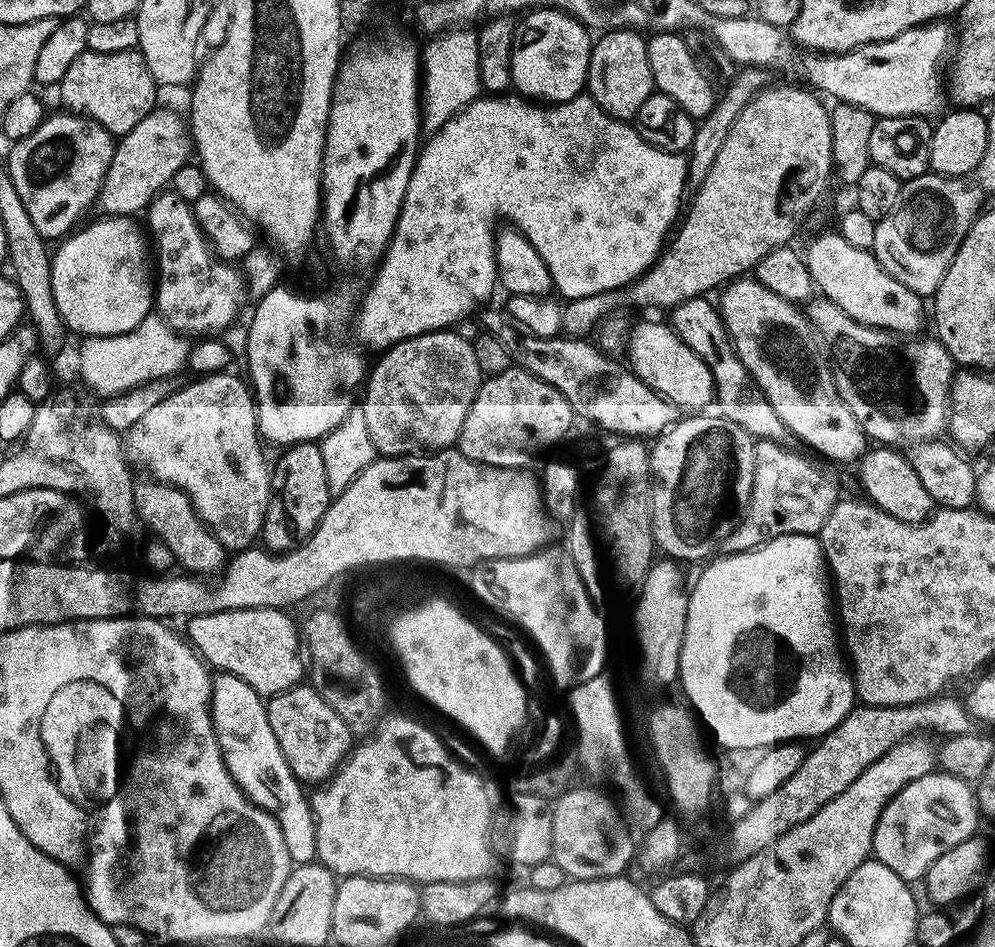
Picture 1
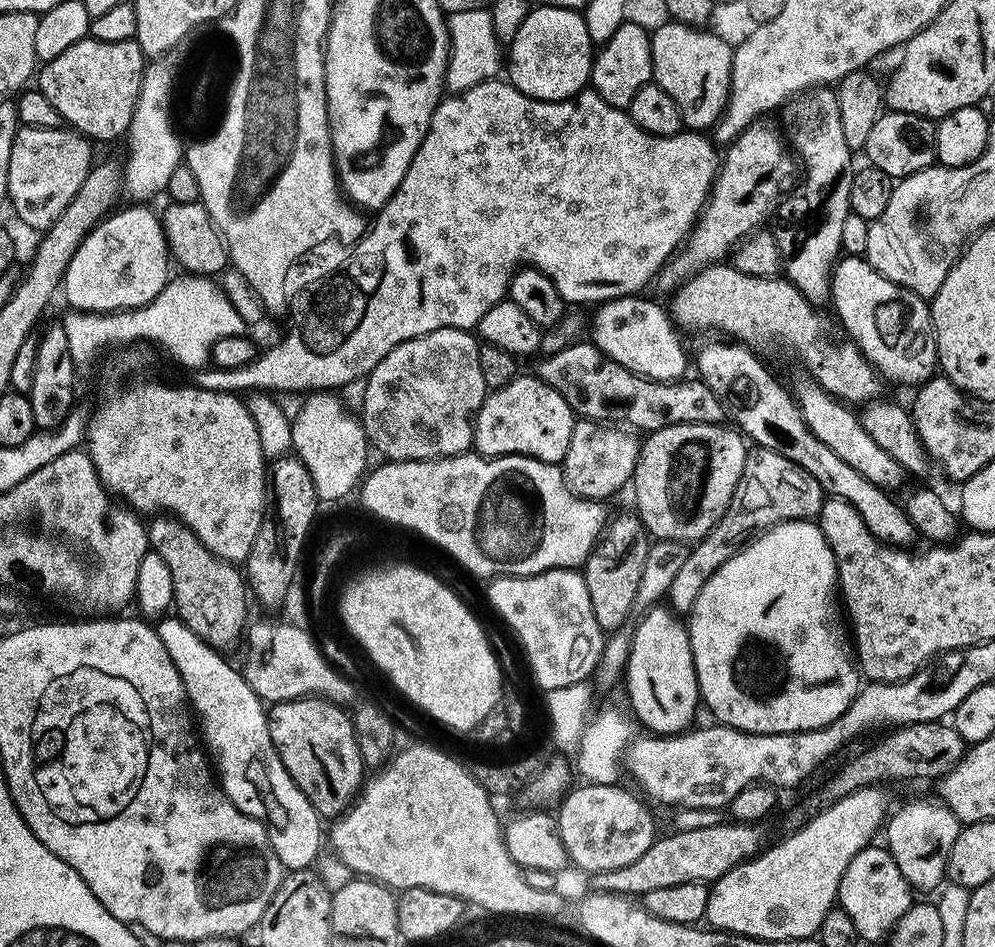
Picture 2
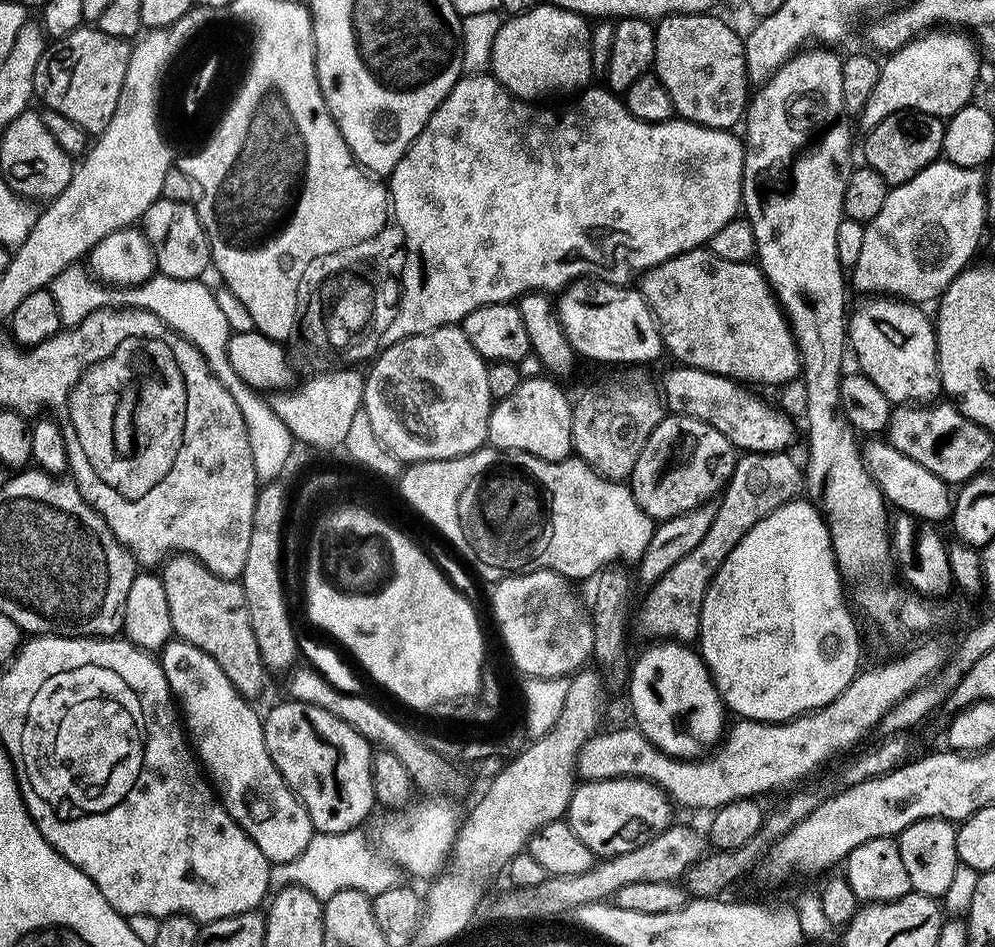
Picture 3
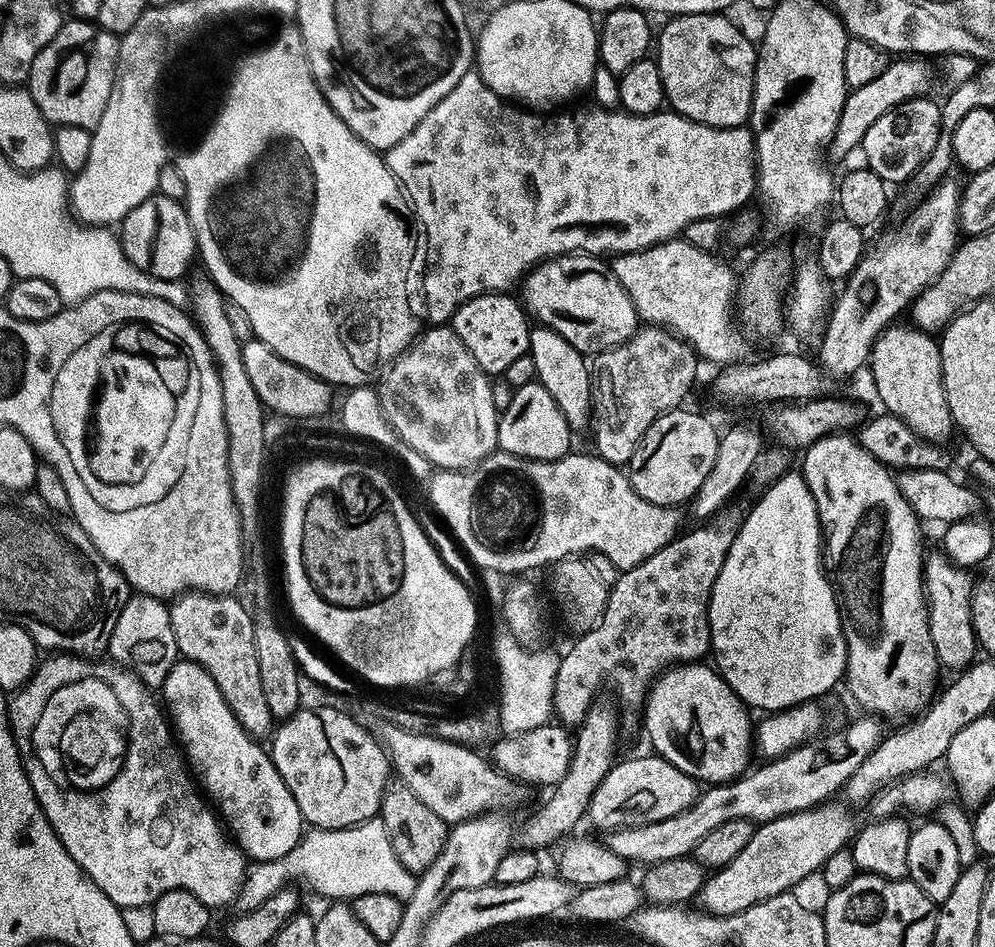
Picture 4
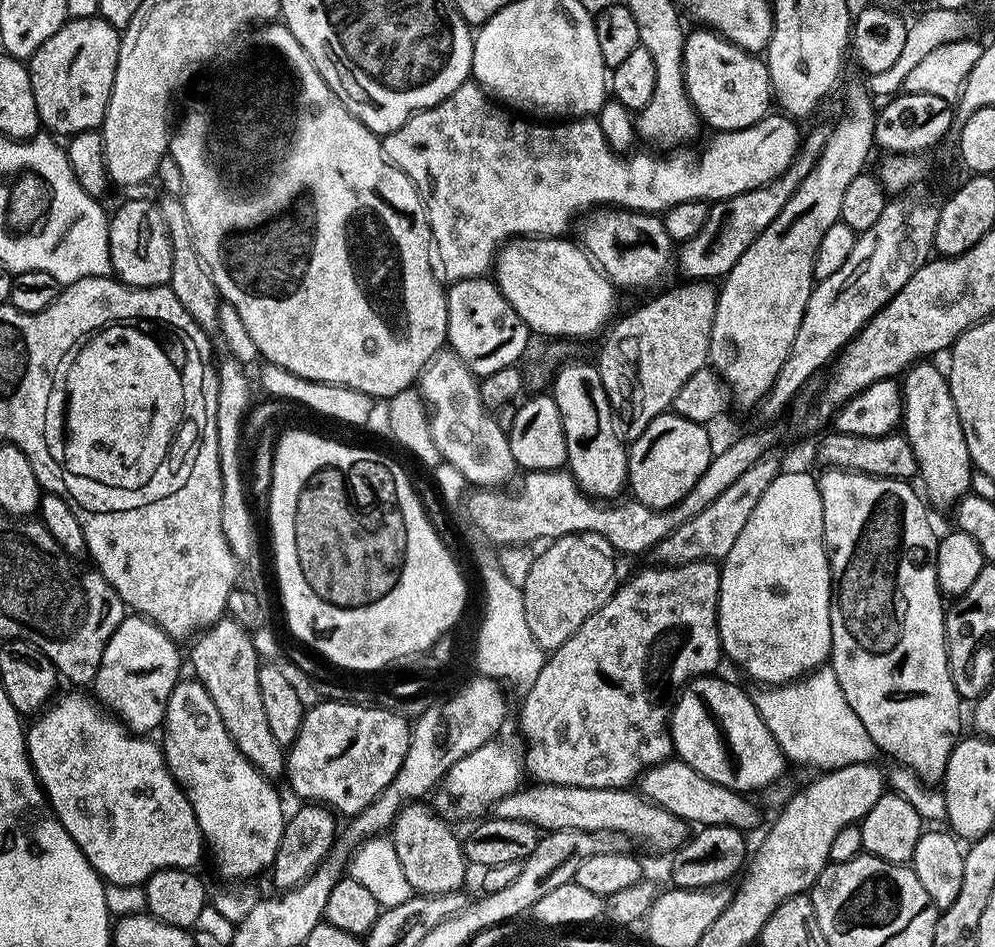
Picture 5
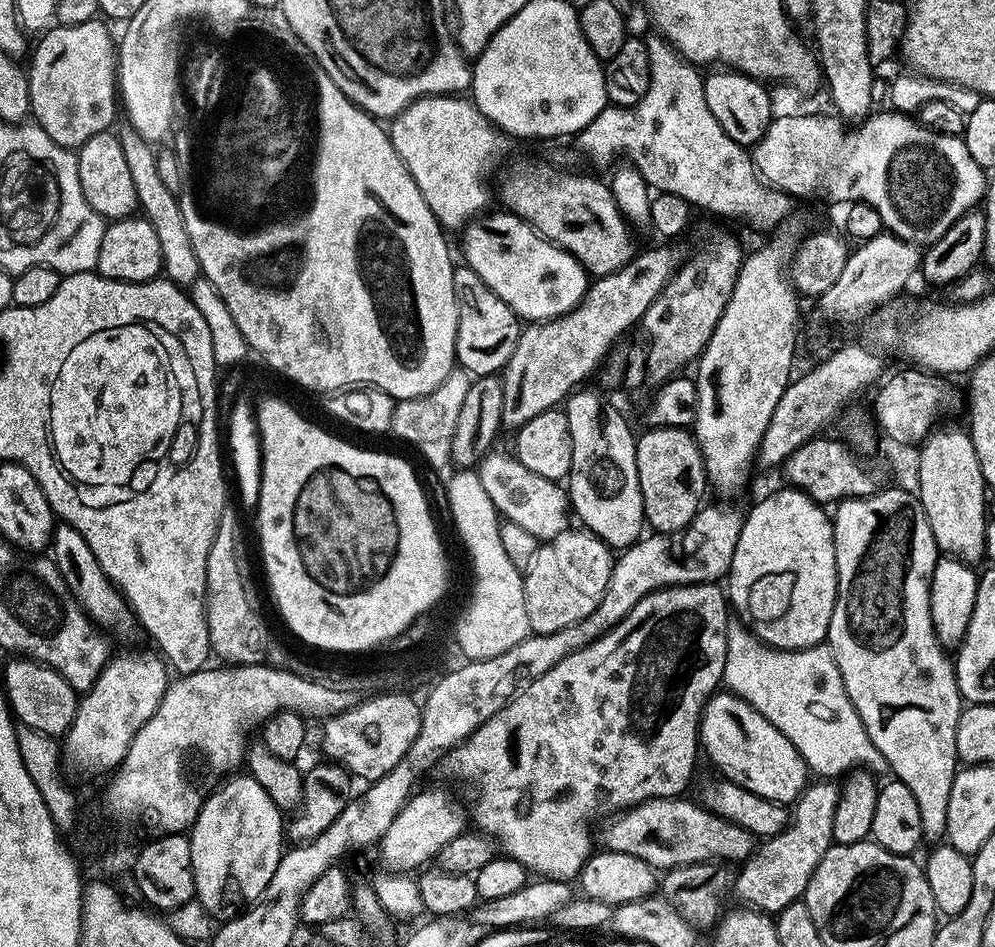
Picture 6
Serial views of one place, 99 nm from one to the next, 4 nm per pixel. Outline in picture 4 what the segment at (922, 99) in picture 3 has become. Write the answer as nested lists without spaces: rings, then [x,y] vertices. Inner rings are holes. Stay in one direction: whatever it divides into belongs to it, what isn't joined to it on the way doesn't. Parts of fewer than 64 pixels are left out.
[[[896,58],[889,63],[886,70],[882,70],[882,74],[878,74],[878,78],[874,78],[874,82],[866,82],[866,86],[851,89],[848,97],[844,100],[842,106],[842,118],[838,118],[838,130],[834,130],[832,135],[832,143],[830,145],[830,156],[836,160],[844,160],[852,151],[859,149],[864,143],[864,135],[866,130],[870,130],[870,126],[874,126],[874,122],[878,122],[878,118],[882,118],[882,114],[886,114],[894,106],[898,106],[907,100],[914,100],[925,95],[924,92],[928,88],[928,64],[924,58]]]

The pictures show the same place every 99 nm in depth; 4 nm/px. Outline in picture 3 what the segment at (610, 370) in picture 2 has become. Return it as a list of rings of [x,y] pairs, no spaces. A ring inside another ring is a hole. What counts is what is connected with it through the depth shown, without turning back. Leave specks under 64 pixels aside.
[[[672,366],[676,368],[672,368],[668,373],[664,376],[664,396],[662,392],[662,400],[666,405],[667,411],[669,413],[675,414],[677,416],[689,416],[690,418],[694,418],[695,420],[701,420],[702,422],[706,422],[710,426],[714,426],[714,430],[718,430],[718,434],[722,434],[727,438],[729,442],[732,443],[741,453],[746,452],[783,452],[789,446],[788,443],[792,440],[792,420],[788,416],[783,416],[782,413],[779,412],[776,408],[771,408],[770,405],[767,404],[764,400],[759,400],[758,397],[755,396],[755,391],[749,390],[741,381],[731,380],[729,376],[719,376],[718,374],[714,374],[713,372],[707,372],[706,370],[702,370],[701,368],[689,368],[687,366]]]

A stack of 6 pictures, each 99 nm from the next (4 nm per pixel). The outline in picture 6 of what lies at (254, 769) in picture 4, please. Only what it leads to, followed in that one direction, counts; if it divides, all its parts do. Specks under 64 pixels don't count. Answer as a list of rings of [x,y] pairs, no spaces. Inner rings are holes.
[[[252,776],[229,777],[218,790],[205,797],[202,810],[188,832],[191,869],[194,870],[196,899],[216,920],[232,919],[263,896],[284,853],[284,818],[266,790]]]

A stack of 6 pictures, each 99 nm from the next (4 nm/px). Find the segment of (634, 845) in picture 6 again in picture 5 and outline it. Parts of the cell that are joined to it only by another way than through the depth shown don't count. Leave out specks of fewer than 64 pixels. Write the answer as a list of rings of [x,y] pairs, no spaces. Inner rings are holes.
[[[540,784],[517,790],[494,807],[497,820],[525,820],[541,830],[569,828],[583,832],[614,832],[629,841],[637,840],[652,852],[675,853],[690,835],[690,828],[670,810],[645,800],[639,791],[628,788],[567,788],[561,784]]]

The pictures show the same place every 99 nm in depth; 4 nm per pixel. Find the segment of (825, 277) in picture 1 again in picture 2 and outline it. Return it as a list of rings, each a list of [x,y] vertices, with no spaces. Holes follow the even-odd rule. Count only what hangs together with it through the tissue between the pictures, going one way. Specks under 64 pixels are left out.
[[[845,255],[832,269],[831,307],[836,307],[844,323],[847,339],[860,347],[885,381],[919,386],[932,379],[938,368],[936,359],[936,327],[932,325],[932,309],[925,297],[914,294],[878,274],[863,255]]]

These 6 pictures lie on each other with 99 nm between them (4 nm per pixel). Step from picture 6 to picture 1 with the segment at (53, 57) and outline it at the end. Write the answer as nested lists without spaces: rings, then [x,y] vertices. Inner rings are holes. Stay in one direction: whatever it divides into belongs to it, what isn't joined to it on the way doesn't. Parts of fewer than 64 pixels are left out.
[[[138,50],[122,54],[83,52],[74,58],[70,70],[62,74],[58,91],[69,113],[92,120],[114,138],[134,130],[134,126],[138,126],[138,122],[142,122],[142,118],[153,112],[158,104],[156,79],[150,74],[144,56]]]

